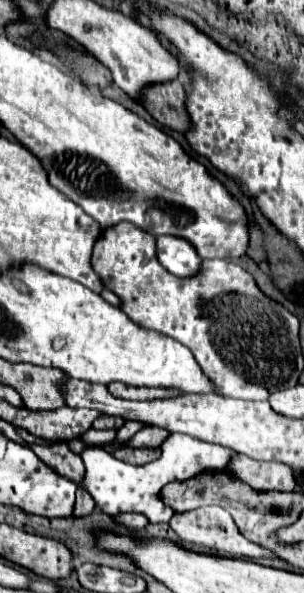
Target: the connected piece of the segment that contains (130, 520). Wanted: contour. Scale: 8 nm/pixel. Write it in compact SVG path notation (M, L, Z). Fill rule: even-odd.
M124 513L124 515L116 515L114 517L116 519L116 523L118 525L124 525L124 527L130 527L130 529L144 529L146 525L148 525L148 519L144 517L144 515L140 515L140 513Z

